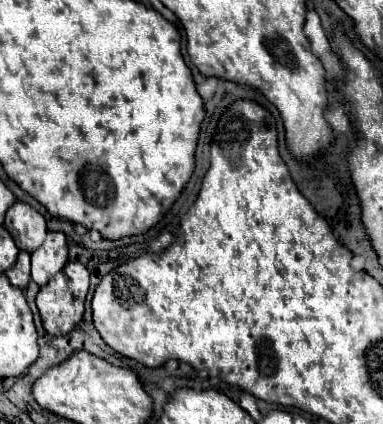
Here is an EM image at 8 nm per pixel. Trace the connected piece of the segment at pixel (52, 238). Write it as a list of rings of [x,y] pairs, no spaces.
[[[47,232],[45,242],[31,252],[31,278],[43,286],[67,262],[67,238],[63,232]]]

